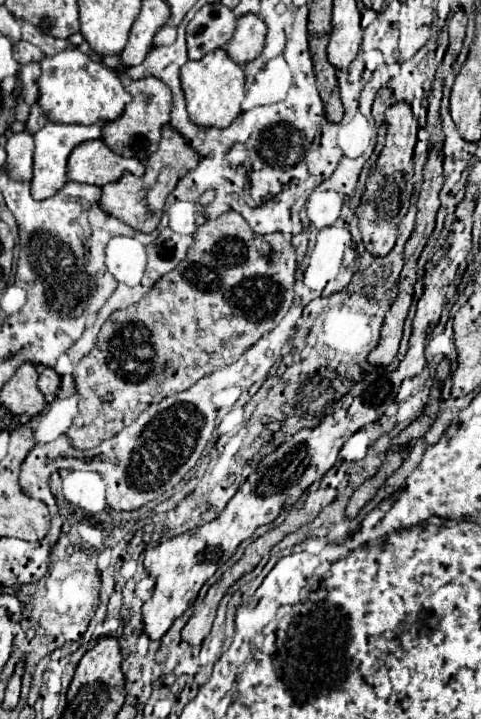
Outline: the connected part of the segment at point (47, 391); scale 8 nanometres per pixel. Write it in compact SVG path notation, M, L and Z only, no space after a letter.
M47 367L47 369L41 371L37 385L39 385L39 391L43 395L55 395L59 391L59 387L61 387L61 377L53 369Z

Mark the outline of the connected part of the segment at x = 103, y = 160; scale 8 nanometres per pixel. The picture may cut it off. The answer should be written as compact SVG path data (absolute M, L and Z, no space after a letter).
M101 139L77 145L67 161L67 177L71 181L99 187L117 181L123 171L131 171L133 175L141 177L145 169L139 159L127 159L109 151Z

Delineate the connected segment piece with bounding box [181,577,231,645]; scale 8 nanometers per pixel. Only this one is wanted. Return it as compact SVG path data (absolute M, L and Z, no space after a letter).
M227 577L221 579L221 583L217 583L217 585L213 585L209 589L209 593L203 599L203 603L195 607L191 619L187 621L187 625L183 627L183 633L181 633L187 643L201 645L201 641L209 635L213 619L217 615L217 605L219 605L221 597L227 593L229 587L231 587L231 581L227 581Z

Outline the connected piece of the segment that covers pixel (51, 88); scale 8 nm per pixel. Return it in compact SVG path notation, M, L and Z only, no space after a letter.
M69 47L53 57L45 57L41 61L41 71L43 73L37 81L39 103L47 113L49 121L55 123L93 125L97 121L113 121L133 99L125 91L119 75L113 69L107 69L101 61L91 59L77 47Z

